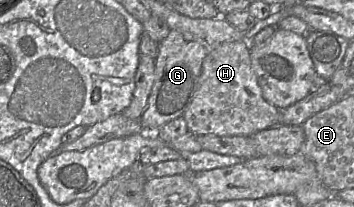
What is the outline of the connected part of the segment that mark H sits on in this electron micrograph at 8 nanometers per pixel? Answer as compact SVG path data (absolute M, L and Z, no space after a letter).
M244 38L225 42L207 53L198 88L183 114L190 135L246 136L280 124L281 110L266 101L252 68L250 46Z

